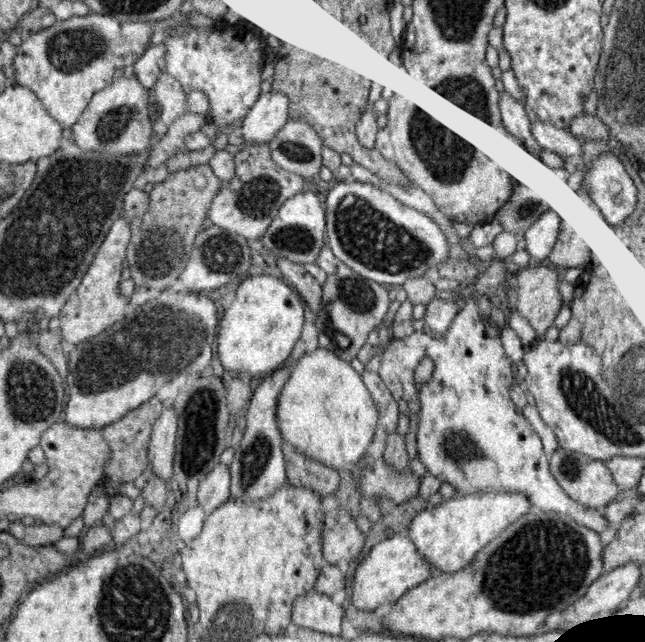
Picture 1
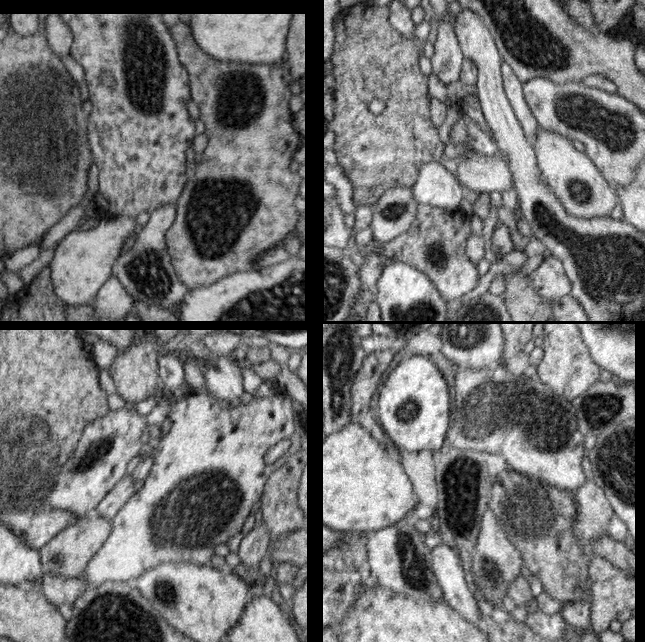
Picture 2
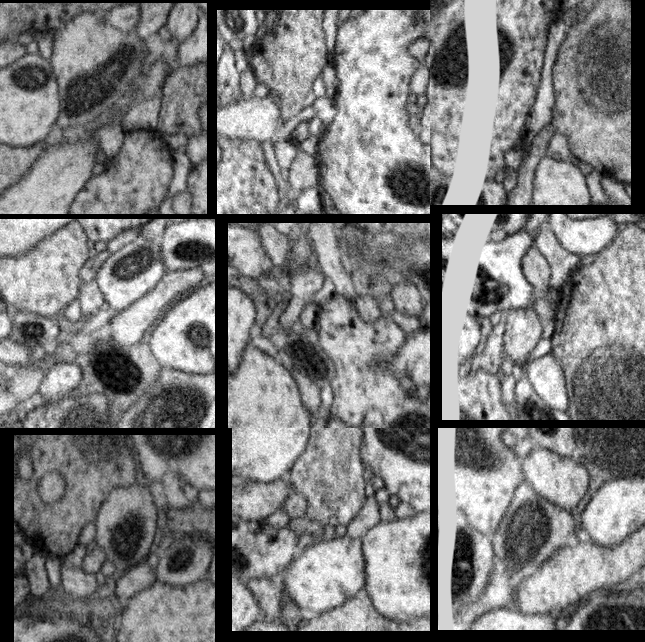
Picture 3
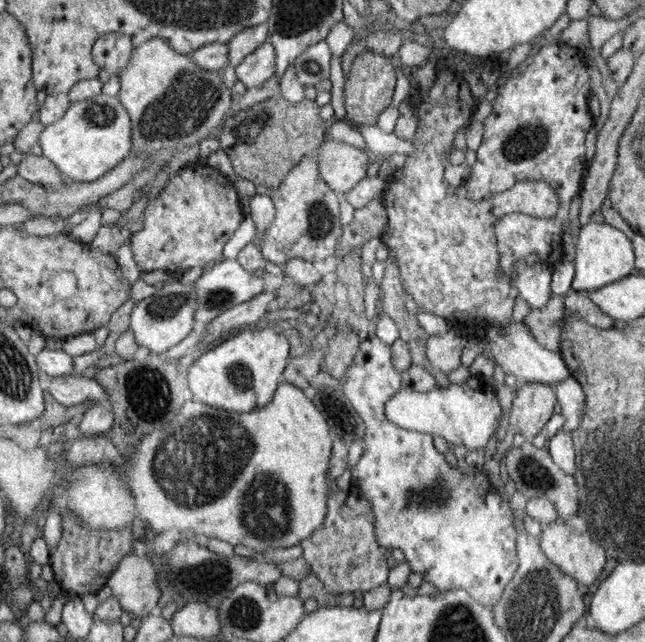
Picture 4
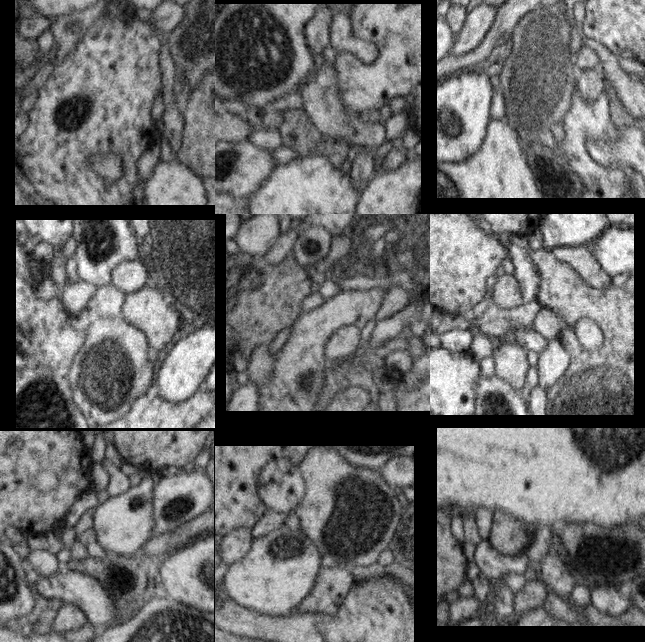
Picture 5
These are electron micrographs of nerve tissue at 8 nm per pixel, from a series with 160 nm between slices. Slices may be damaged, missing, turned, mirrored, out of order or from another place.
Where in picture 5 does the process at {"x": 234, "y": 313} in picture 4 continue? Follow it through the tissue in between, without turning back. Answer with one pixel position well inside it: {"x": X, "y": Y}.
{"x": 477, "y": 24}

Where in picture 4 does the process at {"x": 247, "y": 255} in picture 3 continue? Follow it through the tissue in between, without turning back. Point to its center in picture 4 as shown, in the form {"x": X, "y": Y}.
{"x": 227, "y": 284}

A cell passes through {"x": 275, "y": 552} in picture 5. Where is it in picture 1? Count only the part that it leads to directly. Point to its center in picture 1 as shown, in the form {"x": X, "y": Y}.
{"x": 14, "y": 126}

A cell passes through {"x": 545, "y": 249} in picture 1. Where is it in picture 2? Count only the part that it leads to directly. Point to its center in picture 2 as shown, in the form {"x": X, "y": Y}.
{"x": 113, "y": 301}

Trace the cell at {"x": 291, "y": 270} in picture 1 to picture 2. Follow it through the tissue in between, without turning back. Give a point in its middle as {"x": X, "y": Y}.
{"x": 363, "y": 387}

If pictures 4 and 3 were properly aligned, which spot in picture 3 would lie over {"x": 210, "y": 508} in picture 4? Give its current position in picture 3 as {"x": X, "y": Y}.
{"x": 188, "y": 469}

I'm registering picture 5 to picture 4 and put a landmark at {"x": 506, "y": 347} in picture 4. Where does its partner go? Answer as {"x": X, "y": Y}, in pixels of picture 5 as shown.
{"x": 478, "y": 306}

